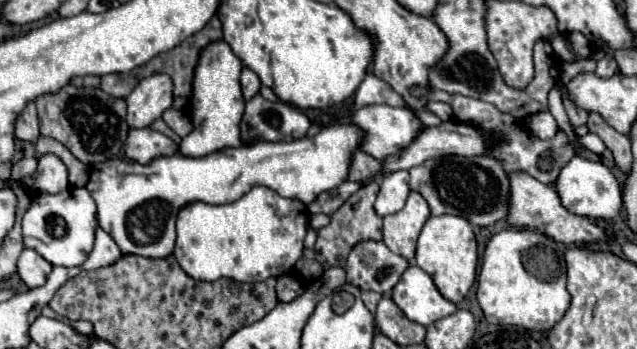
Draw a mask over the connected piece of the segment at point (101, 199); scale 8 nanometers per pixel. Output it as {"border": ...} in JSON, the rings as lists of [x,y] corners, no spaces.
{"border":[[[332,124],[312,138],[224,148],[222,152],[200,158],[172,154],[158,156],[144,166],[124,158],[110,158],[90,168],[86,190],[98,206],[98,226],[114,238],[122,254],[166,258],[174,250],[174,216],[182,206],[196,200],[206,204],[234,202],[254,184],[310,204],[320,192],[334,190],[348,180],[350,160],[358,150],[358,140],[362,140],[362,132],[354,124]]]}

